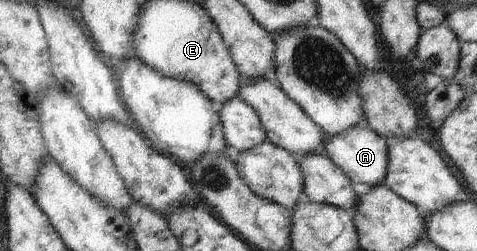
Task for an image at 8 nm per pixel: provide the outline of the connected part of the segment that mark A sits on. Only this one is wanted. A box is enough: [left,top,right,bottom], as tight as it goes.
[323,124,388,189]

